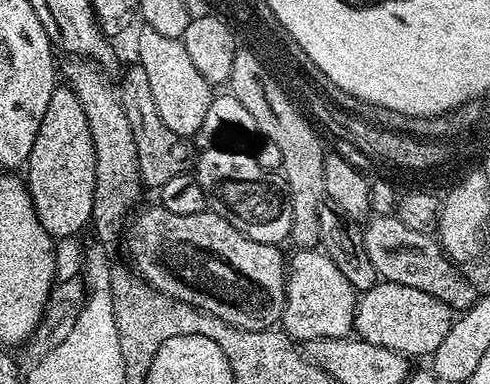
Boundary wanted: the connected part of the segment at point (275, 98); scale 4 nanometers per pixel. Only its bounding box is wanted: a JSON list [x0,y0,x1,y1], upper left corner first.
[227,52,327,250]

